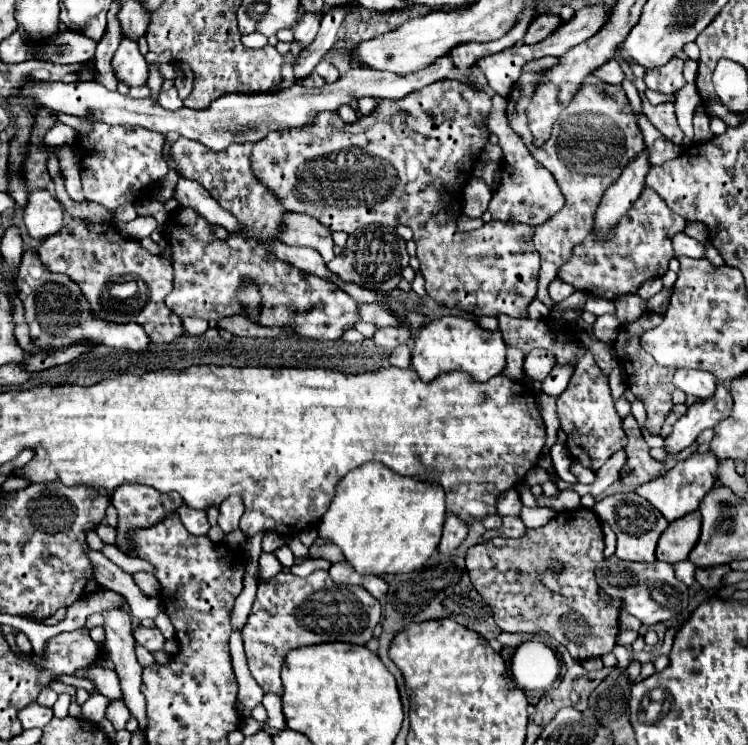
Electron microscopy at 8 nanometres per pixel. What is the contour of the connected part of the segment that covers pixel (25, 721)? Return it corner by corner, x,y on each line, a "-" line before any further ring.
36,702
20,710
20,722
24,728
44,728
52,720
52,716
54,716
52,708
40,706

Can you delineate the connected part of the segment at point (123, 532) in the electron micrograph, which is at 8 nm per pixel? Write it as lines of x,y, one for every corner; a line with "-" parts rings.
125,483
112,494
112,506
118,512
118,544
124,552
130,552
130,534
134,528
154,526
168,512
178,510
183,504
177,493
163,494
158,490
142,485

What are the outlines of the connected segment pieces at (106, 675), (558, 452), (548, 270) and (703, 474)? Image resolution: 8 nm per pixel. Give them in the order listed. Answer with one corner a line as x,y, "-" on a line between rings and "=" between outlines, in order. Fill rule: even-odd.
92,666
92,668
86,670
86,678
96,684
98,694
102,694
110,700
116,700
116,698
122,696
120,682
118,682
114,670
108,670
108,668
102,668
102,666
=
556,442
552,448
550,448
550,456
552,456
552,462
554,462
554,468
559,477
570,484
577,483
577,479
570,472
570,464
572,464
572,456
568,454
568,448
566,444
562,442
=
542,72
522,74
518,84
508,94
508,102
512,106
508,112
508,124
522,138
522,142
532,152
532,156
544,168
548,168
552,172
552,176
556,178
558,186
564,192
564,198
566,198
564,208
556,216
552,216
548,222
536,226
536,230
534,230
534,246
542,256
536,298
542,304
546,304
548,308
552,308
554,302
548,296
548,284
556,278
556,270
560,270
560,266
568,260
568,254
572,254
572,248
576,244
580,244
592,232
594,212
596,212
604,192
608,190
608,186
612,186
616,182
616,178
622,174
624,166
632,158
636,158
636,154
640,154
640,150
644,148
644,136
642,136
638,122
628,106
628,98
626,98
624,88
604,84
596,76
588,76
584,86
580,88
580,94
576,94
576,98
572,100
572,104
568,108
570,112
556,122
556,126
552,130
552,138
542,148
532,146
532,134
528,134
526,116
518,114
516,102
522,102
524,98
530,98
534,94
536,78
540,78
540,74
-
596,126
612,128
610,138
602,138
602,134
598,134
-
610,146
612,146
612,150
610,150
-
588,148
592,148
592,150
588,150
=
704,452
704,454
690,454
688,458
680,460
666,476
658,476
652,482
646,482
642,486
638,486
634,492
642,498
646,498
654,508
658,508
662,512
662,516
668,522
674,522
678,518
682,518
688,512
694,512
700,504
700,500
708,494
708,490
714,488
716,484
716,468
718,468
718,460
712,452

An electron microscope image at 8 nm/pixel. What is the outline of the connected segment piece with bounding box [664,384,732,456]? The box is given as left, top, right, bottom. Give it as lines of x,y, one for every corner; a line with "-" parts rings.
718,384
718,390
714,398
708,402
698,400
694,402
688,412
674,424
672,434
664,440
664,450
668,456
678,456
682,450
686,450
690,444
696,442
698,434
706,428
714,428
720,420
728,418
732,410
732,396
726,386

